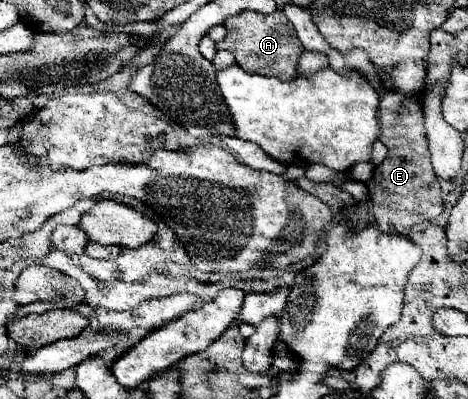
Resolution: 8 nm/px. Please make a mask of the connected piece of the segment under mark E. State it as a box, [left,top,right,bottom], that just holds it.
[366,90,444,234]

